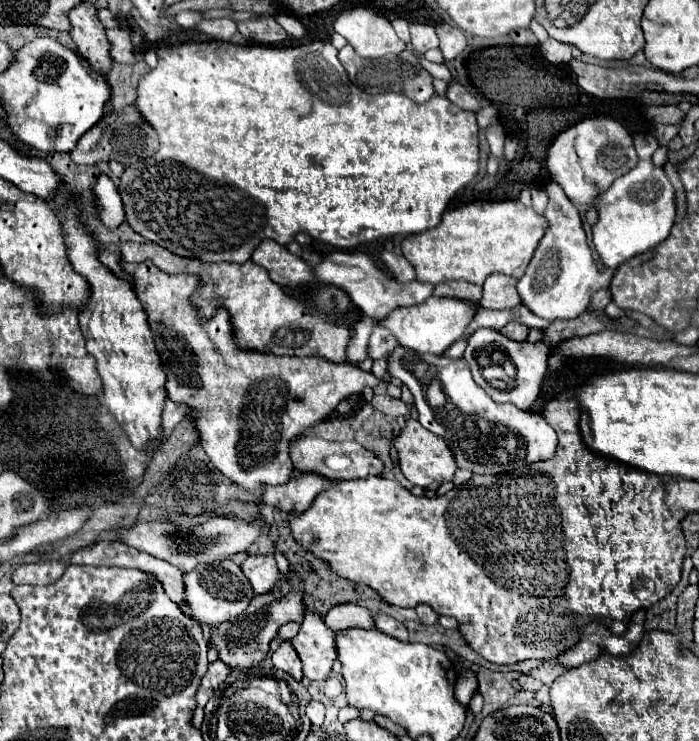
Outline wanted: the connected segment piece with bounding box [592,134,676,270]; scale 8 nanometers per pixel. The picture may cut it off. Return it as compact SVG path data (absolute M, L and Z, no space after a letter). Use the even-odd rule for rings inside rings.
M646 134L634 136L638 144L638 164L634 170L618 178L594 204L600 218L592 232L592 242L604 262L606 268L616 270L622 262L630 260L636 254L644 254L670 234L670 228L676 220L676 194L670 178L660 166L652 164L652 152L656 148L656 140Z

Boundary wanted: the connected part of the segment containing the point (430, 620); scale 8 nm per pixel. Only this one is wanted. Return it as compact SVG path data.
M426 604L416 606L416 612L418 612L418 620L420 620L422 624L426 624L426 626L438 622L438 614L436 614L430 606L426 606Z

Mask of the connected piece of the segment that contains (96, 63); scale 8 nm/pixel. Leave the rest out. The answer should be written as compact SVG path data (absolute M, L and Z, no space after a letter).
M82 2L78 8L72 8L68 12L68 18L72 24L70 36L78 46L78 54L86 58L86 62L90 62L96 72L106 74L112 64L112 58L108 54L110 42L106 38L104 26L96 16L96 6L92 2Z

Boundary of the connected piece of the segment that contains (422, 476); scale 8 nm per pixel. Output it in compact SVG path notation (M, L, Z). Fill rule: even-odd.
M408 420L406 428L400 432L400 436L392 442L392 446L398 450L400 454L400 466L404 476L422 488L428 488L430 484L444 484L444 482L452 482L458 464L454 460L454 454L450 452L448 444L438 438L436 434L432 434L430 430L426 430L418 420Z

